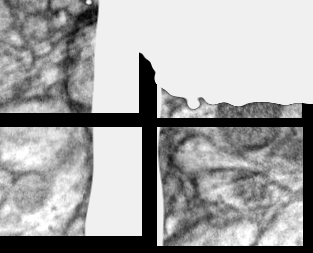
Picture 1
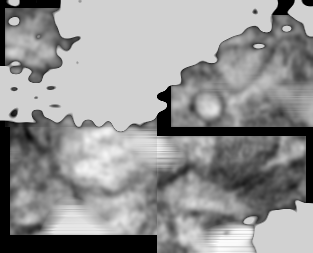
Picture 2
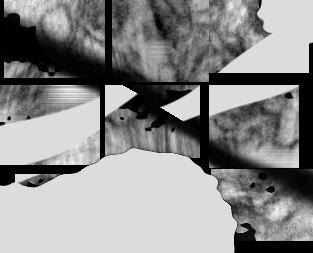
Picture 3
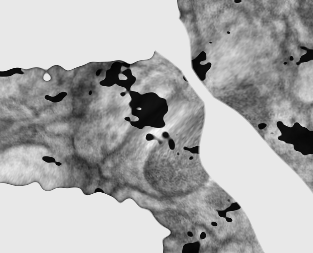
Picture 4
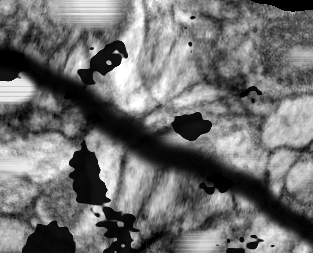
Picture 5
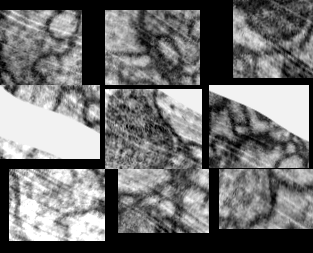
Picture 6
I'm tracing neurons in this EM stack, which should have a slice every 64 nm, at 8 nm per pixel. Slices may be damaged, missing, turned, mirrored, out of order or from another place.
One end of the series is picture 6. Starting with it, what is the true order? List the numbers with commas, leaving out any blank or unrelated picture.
6, 2, 1, 4, 3, 5

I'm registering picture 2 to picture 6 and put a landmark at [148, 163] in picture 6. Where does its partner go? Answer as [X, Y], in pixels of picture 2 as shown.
[259, 152]

